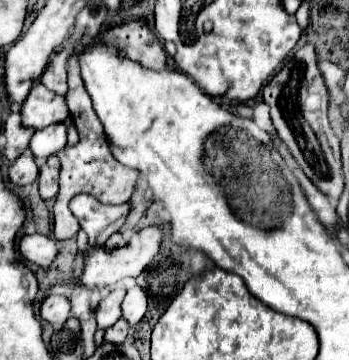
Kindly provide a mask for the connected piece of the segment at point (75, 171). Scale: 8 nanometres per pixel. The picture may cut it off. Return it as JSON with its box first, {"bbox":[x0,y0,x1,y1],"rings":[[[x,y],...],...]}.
{"bbox":[53,57,139,241],"rings":[[[75,57],[69,59],[69,91],[67,91],[67,105],[69,105],[69,113],[71,119],[79,131],[79,143],[75,147],[65,147],[57,157],[61,161],[61,179],[59,179],[59,193],[55,197],[55,205],[53,205],[53,219],[55,219],[55,239],[63,241],[63,239],[71,239],[77,235],[79,231],[79,221],[75,219],[75,215],[69,209],[69,201],[73,195],[77,193],[89,193],[93,195],[97,201],[101,203],[125,203],[129,201],[133,189],[135,189],[135,181],[139,177],[139,171],[119,165],[119,161],[115,161],[115,157],[111,157],[109,145],[107,145],[107,137],[103,133],[103,125],[101,121],[95,117],[93,107],[89,107],[89,97],[87,91],[83,89],[83,79],[79,77],[79,63],[75,61]]]}

